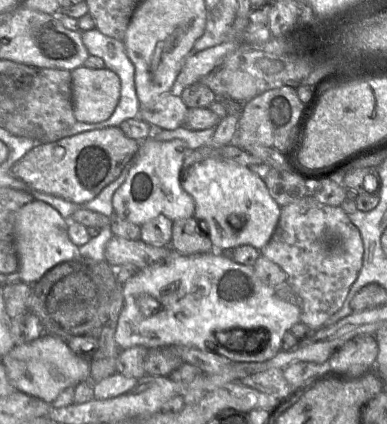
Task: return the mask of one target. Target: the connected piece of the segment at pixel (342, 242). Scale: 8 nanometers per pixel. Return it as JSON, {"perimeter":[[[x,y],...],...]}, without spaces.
{"perimeter":[[[308,195],[299,201],[281,207],[276,229],[259,253],[277,264],[287,274],[286,282],[301,301],[300,322],[313,330],[318,330],[324,327],[327,320],[343,307],[350,288],[362,267],[363,251],[361,234],[342,208],[324,205]]]}

